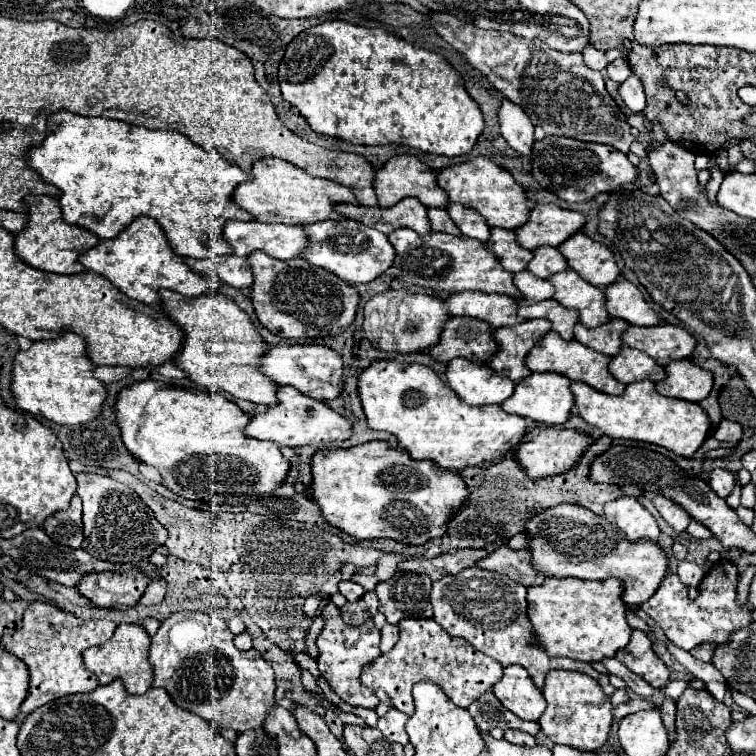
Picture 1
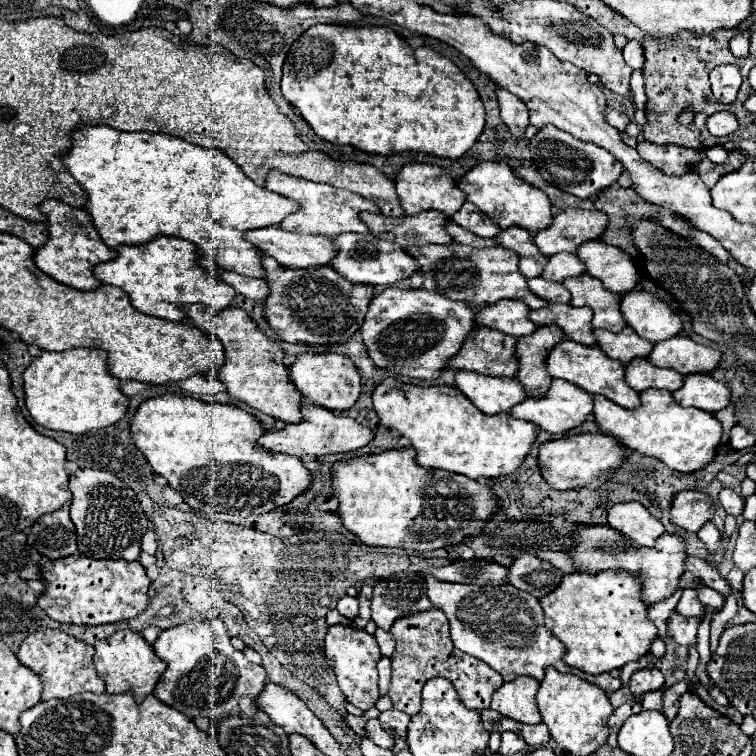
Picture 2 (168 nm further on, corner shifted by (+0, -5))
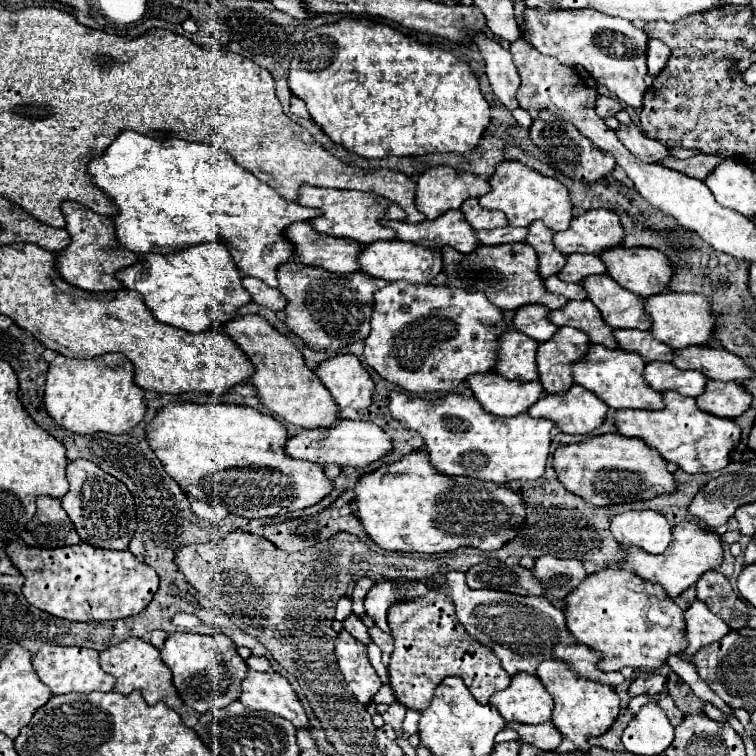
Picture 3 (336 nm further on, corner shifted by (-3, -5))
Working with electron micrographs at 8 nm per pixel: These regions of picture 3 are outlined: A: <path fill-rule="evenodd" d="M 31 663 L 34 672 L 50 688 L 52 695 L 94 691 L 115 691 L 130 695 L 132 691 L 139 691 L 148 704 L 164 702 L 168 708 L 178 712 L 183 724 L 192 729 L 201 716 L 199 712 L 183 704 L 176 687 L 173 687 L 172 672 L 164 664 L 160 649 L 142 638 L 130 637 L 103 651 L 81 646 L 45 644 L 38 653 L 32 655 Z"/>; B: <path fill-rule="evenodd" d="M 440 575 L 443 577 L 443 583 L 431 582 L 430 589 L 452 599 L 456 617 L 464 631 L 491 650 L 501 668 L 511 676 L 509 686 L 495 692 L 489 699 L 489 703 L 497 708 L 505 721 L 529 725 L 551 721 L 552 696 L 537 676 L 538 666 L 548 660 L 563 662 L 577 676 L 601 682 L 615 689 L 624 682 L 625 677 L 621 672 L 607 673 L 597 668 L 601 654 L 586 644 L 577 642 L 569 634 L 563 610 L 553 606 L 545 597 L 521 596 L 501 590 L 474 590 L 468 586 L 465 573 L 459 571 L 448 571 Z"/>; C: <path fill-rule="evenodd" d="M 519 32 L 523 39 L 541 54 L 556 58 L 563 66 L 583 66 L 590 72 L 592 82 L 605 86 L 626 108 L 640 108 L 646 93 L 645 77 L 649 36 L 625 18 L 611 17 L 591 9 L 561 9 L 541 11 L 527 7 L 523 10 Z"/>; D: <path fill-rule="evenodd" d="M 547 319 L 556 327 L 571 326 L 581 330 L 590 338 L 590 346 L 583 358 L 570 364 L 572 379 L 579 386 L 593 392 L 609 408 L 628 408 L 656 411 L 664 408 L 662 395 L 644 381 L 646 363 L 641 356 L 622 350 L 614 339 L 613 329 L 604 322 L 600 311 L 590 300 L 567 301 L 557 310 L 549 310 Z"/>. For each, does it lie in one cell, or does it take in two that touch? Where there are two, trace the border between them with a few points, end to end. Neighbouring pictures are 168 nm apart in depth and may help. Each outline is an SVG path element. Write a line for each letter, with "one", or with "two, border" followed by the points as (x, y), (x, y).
A: two, border (99, 651), (98, 663), (114, 678), (113, 690)
B: two, border (536, 675), (526, 671), (519, 671), (511, 677)
C: one
D: two, border (590, 343), (600, 343), (611, 348), (618, 347)

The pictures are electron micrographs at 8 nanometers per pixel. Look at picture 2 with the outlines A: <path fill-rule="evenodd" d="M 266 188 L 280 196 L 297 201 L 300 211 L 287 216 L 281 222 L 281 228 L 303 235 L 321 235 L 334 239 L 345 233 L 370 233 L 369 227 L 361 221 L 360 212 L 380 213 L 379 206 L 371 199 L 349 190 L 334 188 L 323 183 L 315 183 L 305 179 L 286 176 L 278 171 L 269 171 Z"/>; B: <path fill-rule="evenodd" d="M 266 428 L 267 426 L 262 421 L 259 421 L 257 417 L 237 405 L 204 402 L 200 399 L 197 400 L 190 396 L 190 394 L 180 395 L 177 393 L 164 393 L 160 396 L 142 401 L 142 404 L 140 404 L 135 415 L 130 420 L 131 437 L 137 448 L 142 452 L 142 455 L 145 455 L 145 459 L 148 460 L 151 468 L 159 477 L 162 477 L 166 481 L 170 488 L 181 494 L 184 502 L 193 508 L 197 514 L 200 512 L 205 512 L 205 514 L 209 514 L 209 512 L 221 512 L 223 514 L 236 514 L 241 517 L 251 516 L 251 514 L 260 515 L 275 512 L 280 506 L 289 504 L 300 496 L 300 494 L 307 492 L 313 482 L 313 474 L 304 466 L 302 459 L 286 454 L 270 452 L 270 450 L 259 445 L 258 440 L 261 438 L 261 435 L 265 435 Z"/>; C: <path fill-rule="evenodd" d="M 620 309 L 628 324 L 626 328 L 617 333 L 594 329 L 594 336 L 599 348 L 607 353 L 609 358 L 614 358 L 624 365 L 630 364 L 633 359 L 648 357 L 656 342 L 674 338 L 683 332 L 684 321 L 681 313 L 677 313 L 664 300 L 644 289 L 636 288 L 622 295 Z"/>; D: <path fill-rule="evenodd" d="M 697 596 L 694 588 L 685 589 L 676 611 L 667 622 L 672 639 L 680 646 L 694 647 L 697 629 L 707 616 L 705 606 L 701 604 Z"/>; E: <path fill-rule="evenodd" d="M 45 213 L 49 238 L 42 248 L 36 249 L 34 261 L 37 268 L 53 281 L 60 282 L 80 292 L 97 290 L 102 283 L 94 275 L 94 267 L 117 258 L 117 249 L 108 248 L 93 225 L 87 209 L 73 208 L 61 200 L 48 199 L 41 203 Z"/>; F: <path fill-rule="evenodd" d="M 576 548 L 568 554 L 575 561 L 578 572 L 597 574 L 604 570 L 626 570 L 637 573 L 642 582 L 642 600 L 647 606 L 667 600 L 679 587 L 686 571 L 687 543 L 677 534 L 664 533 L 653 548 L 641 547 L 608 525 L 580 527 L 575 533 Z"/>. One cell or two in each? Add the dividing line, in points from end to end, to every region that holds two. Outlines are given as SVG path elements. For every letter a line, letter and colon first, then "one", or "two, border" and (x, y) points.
A: one
B: one
C: two, border (628, 325), (638, 335), (647, 339), (653, 345)
D: two, border (675, 611), (686, 618), (698, 618), (701, 621)
E: one
F: one

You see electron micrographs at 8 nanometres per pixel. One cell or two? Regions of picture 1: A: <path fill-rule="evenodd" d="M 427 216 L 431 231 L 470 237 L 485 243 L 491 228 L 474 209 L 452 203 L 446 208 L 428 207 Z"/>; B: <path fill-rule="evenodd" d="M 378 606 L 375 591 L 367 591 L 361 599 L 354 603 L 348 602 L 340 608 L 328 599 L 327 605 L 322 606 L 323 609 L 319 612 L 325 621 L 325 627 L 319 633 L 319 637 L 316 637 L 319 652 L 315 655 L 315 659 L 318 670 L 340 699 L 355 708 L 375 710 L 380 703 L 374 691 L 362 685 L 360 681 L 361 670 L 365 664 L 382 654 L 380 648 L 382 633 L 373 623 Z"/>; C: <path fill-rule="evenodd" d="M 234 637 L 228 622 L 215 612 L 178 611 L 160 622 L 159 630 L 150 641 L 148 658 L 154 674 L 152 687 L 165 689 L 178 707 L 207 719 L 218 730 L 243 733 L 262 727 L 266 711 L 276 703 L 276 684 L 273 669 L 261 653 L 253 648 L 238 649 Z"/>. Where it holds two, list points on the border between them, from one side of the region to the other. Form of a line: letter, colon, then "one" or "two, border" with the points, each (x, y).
A: two, border (446, 208), (446, 213), (462, 235)
B: two, border (340, 608), (341, 617), (349, 624), (360, 624), (365, 619), (372, 618)
C: one

